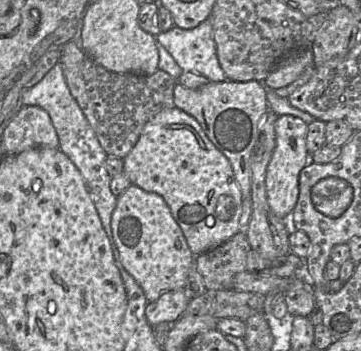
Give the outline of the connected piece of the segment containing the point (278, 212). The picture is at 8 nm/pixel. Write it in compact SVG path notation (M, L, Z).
M291 115L278 116L275 122L276 144L266 171L266 193L268 204L275 216L288 220L298 200L299 174L310 161L306 148L308 125Z

